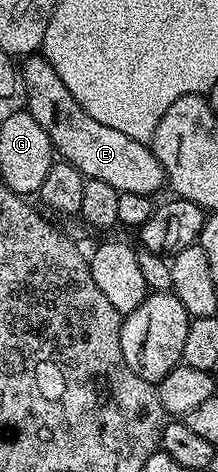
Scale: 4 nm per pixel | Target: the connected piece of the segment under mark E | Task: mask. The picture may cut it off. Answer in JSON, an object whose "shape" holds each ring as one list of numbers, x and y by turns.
{"shape":[[29,55,20,62,19,81,23,86,23,97,27,111,47,131,54,150,64,160,70,161,76,169,90,181,111,183,118,193,156,194,160,185,166,184,165,172,152,148,144,141,131,139,131,135,123,135,123,131,115,131,99,123,99,119,91,119,79,103,75,103,75,95,67,91,63,79,51,67,51,63,43,55]]}

